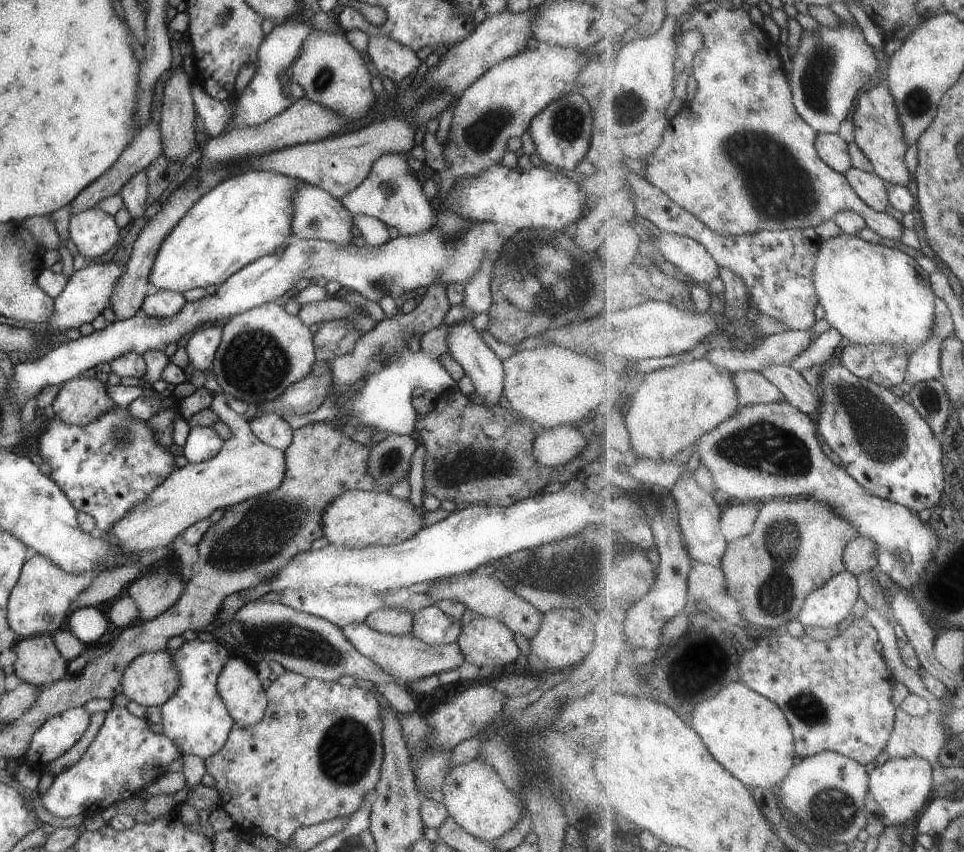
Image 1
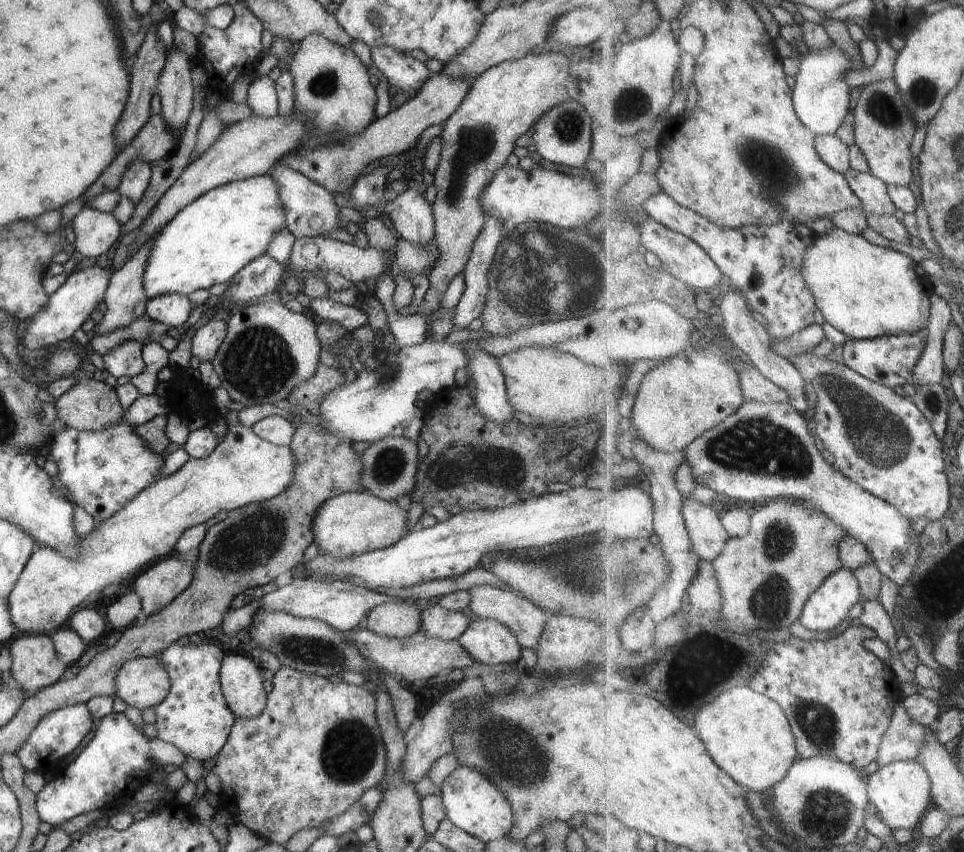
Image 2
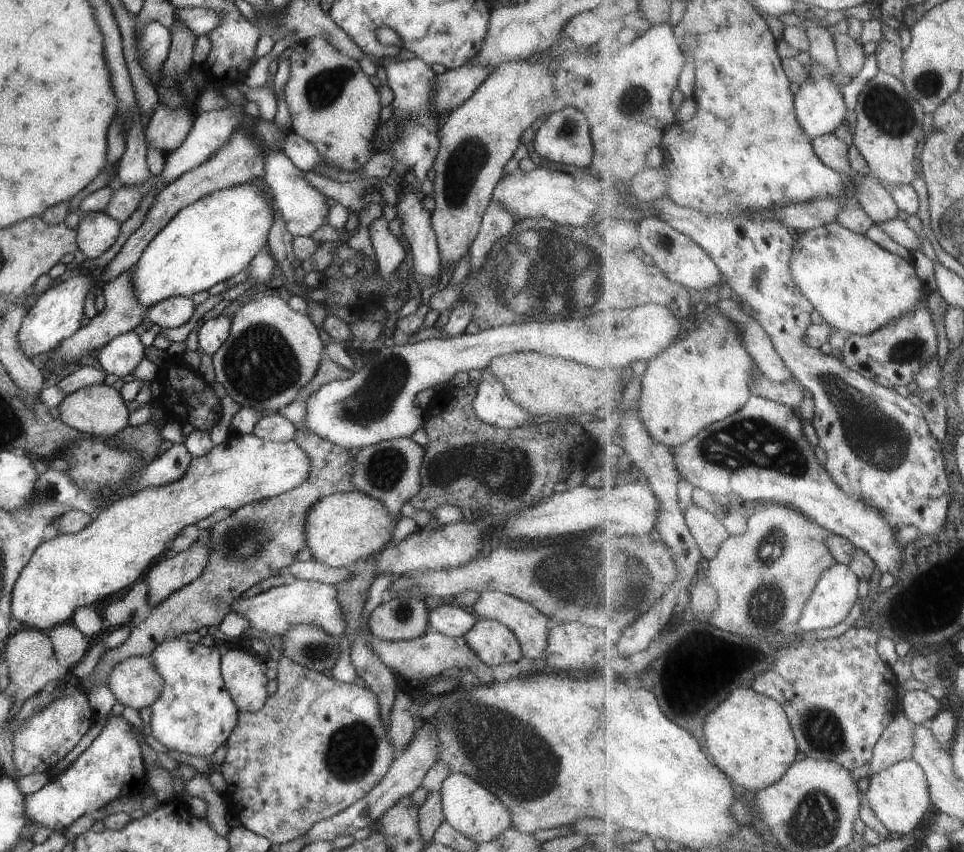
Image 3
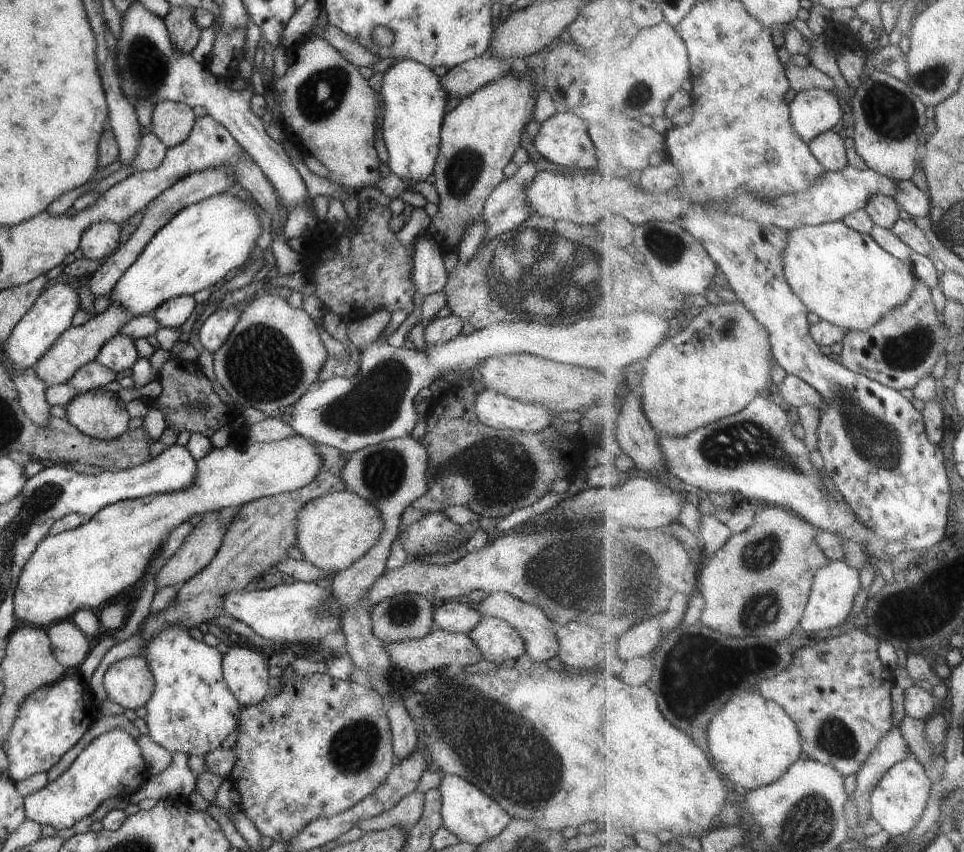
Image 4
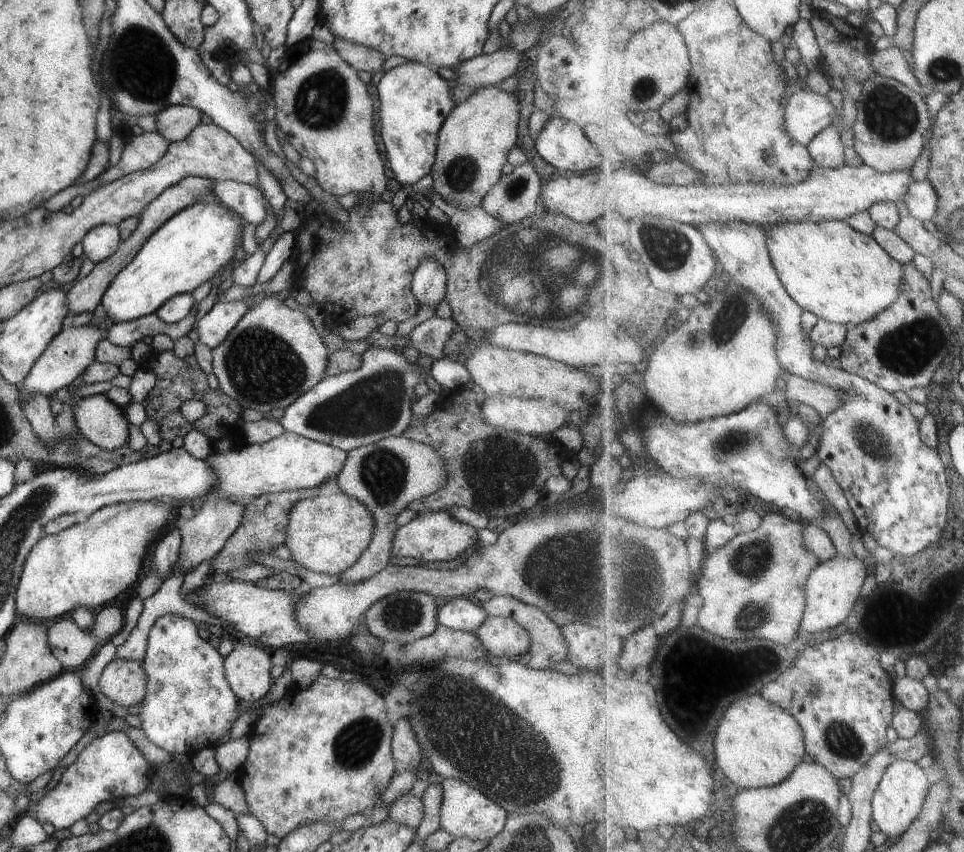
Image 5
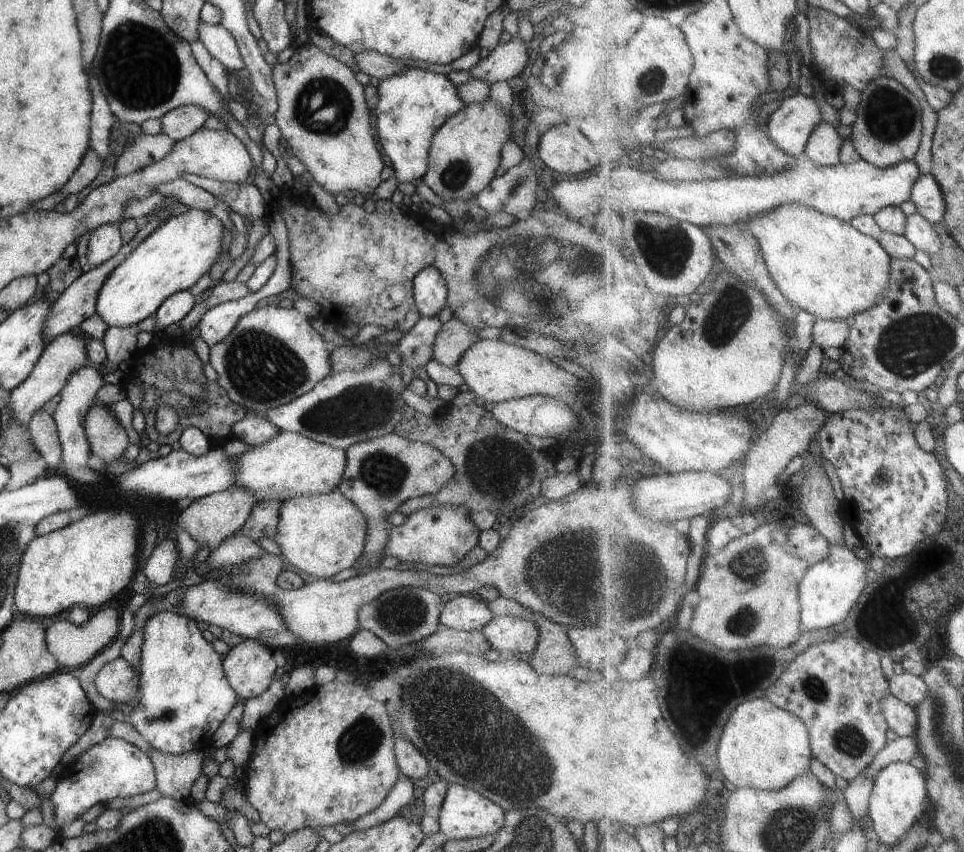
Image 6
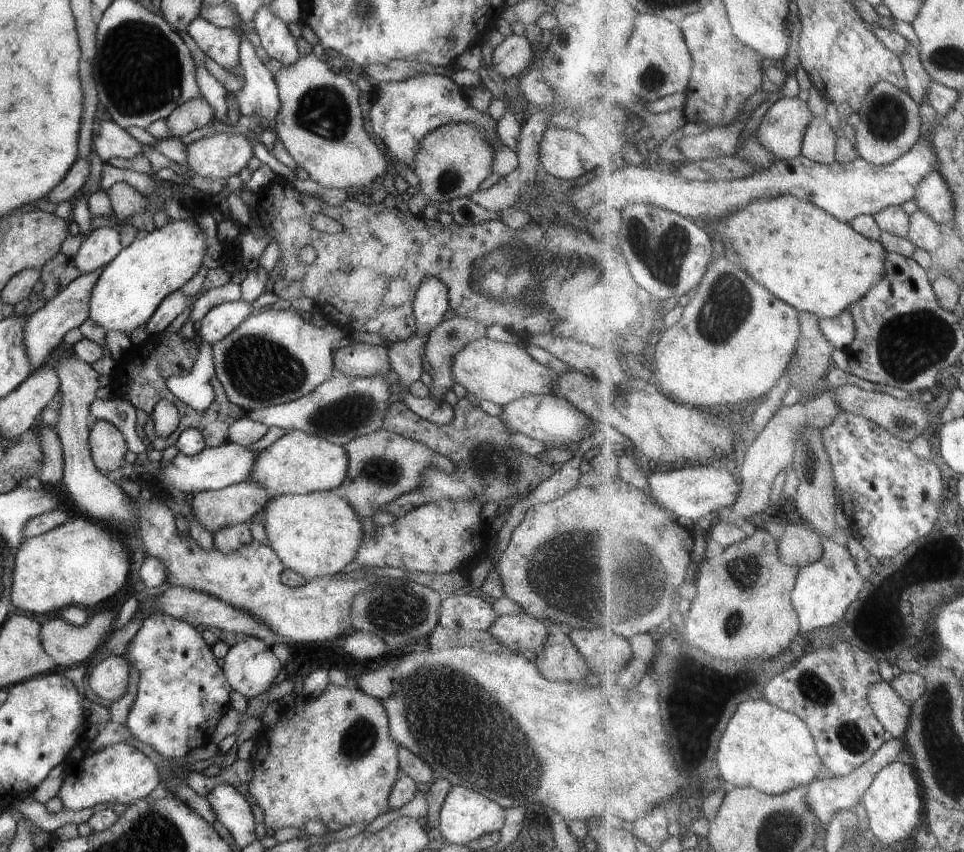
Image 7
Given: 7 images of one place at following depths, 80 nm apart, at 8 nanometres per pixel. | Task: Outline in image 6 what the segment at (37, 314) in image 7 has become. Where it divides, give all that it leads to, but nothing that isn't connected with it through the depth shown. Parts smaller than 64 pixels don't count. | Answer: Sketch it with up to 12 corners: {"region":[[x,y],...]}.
{"region":[[155,208],[111,258],[81,273],[49,306],[44,346],[95,310],[106,276],[169,210]]}

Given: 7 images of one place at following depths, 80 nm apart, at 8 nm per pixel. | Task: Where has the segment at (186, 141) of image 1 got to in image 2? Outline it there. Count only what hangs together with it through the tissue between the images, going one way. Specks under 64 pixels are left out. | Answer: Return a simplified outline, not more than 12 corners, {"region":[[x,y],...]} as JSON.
{"region":[[176,47],[156,82],[161,118],[177,142],[191,112],[193,62]]}

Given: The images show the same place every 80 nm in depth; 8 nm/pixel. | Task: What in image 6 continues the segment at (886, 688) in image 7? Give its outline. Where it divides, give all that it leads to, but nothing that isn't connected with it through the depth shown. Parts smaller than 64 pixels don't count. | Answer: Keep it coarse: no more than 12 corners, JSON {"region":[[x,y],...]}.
{"region":[[890,692],[883,700],[885,718],[899,737],[918,730],[915,707]]}

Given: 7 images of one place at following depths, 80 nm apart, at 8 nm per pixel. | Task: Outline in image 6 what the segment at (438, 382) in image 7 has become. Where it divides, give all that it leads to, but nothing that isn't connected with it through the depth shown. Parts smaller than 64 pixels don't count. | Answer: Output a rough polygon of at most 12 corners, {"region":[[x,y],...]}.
{"region":[[455,318],[443,322],[432,344],[432,359],[455,367],[477,340]]}

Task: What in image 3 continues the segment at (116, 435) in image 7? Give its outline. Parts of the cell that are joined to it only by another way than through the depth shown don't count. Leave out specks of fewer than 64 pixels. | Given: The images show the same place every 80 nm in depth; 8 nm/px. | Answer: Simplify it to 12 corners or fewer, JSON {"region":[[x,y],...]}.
{"region":[[104,382],[63,397],[63,424],[109,438],[128,425],[119,392]]}

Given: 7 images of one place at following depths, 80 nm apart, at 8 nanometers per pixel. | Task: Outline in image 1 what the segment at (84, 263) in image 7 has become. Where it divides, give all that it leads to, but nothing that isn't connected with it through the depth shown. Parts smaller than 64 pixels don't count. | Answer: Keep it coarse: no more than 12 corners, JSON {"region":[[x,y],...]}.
{"region":[[97,207],[71,215],[67,240],[88,260],[120,237]]}

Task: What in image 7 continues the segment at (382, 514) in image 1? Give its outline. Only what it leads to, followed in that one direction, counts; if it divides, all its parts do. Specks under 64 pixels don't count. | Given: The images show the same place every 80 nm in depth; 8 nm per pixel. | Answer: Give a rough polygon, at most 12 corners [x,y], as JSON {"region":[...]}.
{"region":[[333,491],[271,495],[267,546],[307,580],[351,566],[362,524]]}

